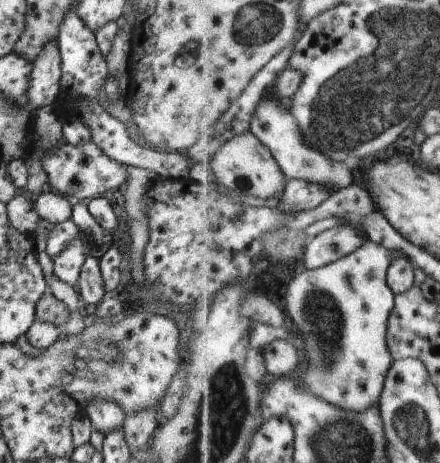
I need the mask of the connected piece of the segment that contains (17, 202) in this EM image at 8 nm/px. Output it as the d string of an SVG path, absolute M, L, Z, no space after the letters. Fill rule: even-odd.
M24 191L19 193L7 204L8 222L12 228L16 228L20 234L31 236L36 232L38 212L34 210L34 202Z

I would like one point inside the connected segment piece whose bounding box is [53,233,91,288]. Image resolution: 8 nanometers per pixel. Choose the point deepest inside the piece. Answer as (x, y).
(66, 266)

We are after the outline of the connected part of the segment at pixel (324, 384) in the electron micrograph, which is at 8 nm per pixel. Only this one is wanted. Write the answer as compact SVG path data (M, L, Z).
M368 239L364 246L354 250L352 254L348 254L346 258L338 260L338 262L332 262L324 268L307 269L300 268L298 274L292 279L289 284L288 292L286 296L282 299L282 303L286 309L287 314L293 321L294 328L299 334L300 346L303 347L304 352L306 352L307 363L305 364L304 371L302 371L300 378L302 378L302 384L306 387L306 390L312 394L312 396L318 396L334 406L340 406L342 410L353 410L354 412L366 412L370 410L372 406L382 406L382 394L385 393L386 381L389 380L390 370L393 369L394 364L396 364L397 359L390 348L390 319L393 317L394 309L397 308L397 294L394 292L392 286L389 283L389 270L393 265L394 260L398 256L403 256L403 252L400 250L390 250L389 246L385 243L377 243Z

